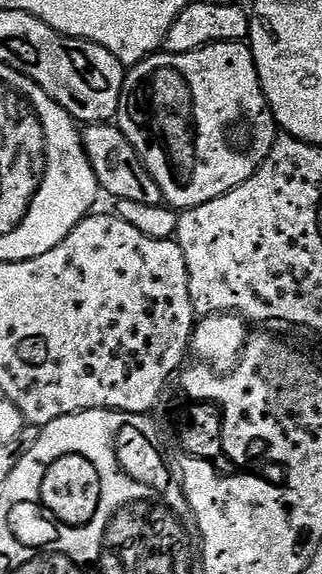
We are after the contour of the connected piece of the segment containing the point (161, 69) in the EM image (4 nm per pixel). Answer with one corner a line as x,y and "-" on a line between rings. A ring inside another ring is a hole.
243,42
238,44
211,44
208,48
198,48
189,54
169,54
160,51
158,54
149,56
139,64
134,65
123,77
117,126
123,131
125,138
129,138
133,150
137,150
141,162
145,162
145,170
149,170
149,174
153,174
153,182
157,182
157,186
161,186
164,201
175,210
196,208
205,202
213,202
213,198
221,198
221,194
241,186
241,182
245,182
261,166
261,162
269,154
269,150
274,146
277,139
275,115
272,114
271,107
267,105
251,49

